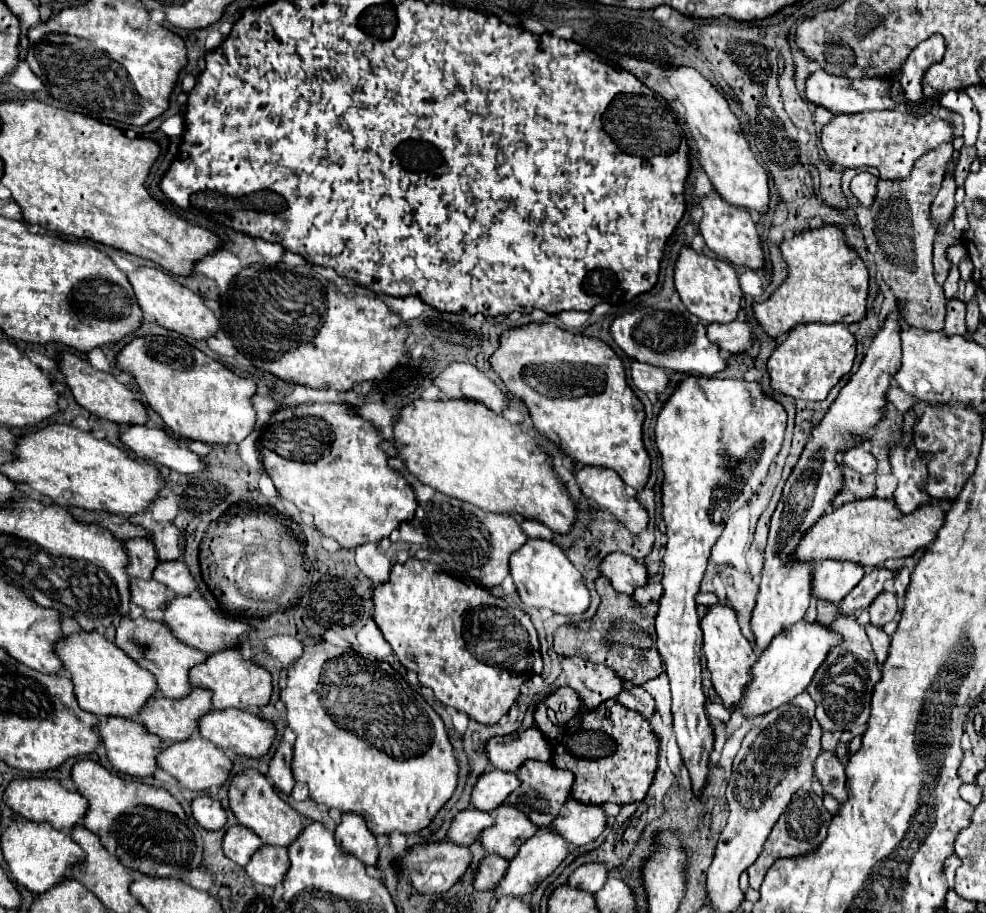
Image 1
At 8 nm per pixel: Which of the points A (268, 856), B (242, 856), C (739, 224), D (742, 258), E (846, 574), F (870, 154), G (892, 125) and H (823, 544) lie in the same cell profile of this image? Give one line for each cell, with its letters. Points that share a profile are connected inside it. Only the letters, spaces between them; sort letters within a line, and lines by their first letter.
A
B
C D
E
F G
H

